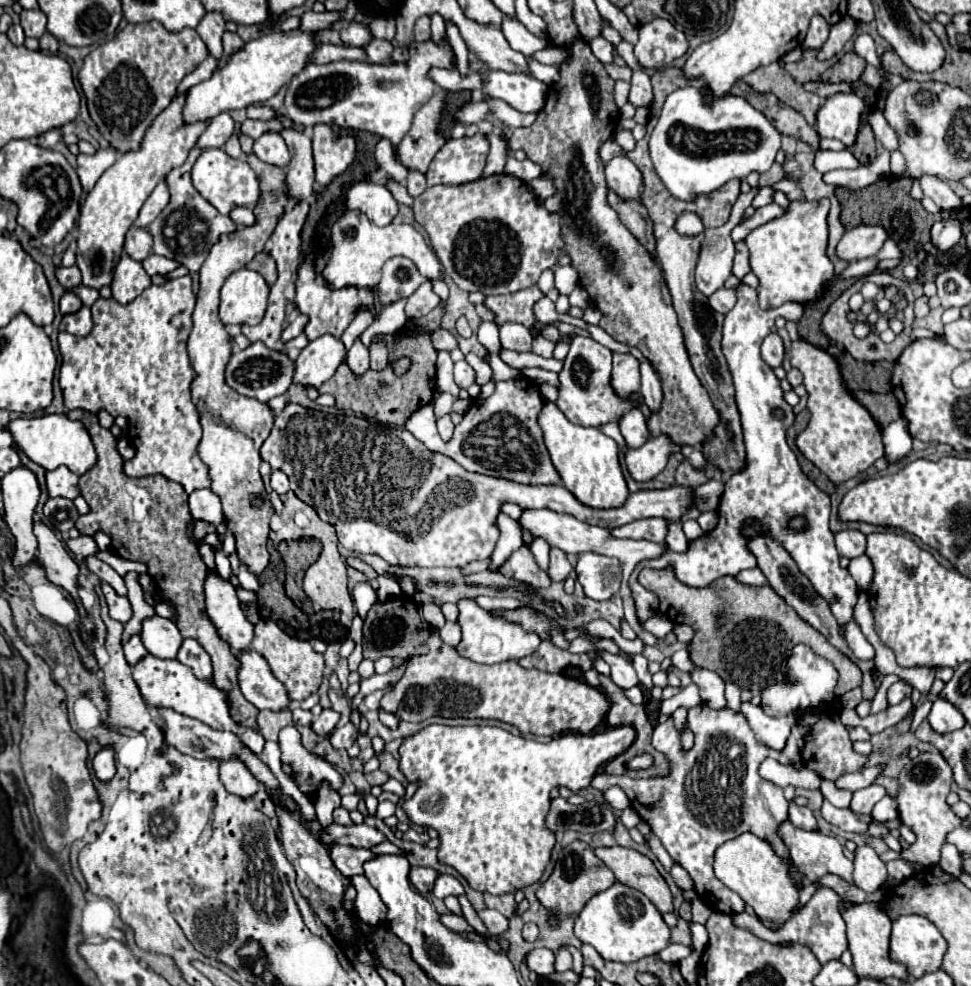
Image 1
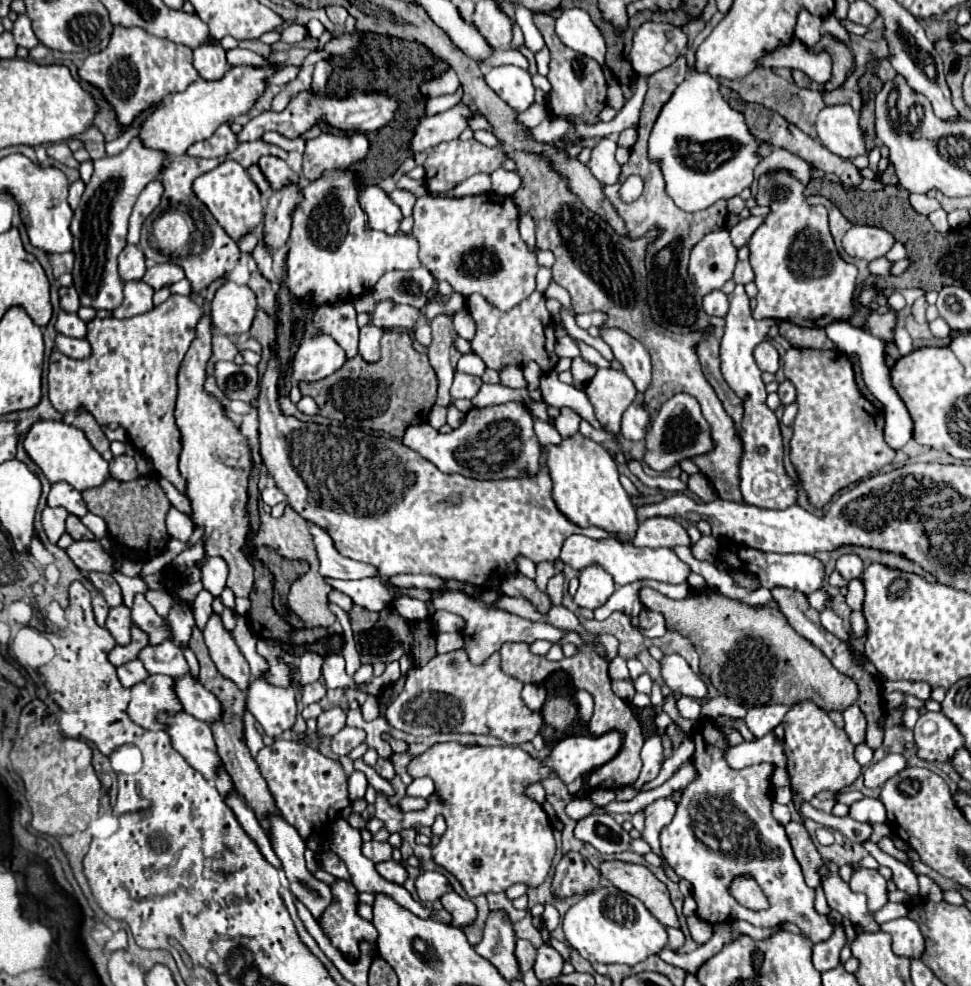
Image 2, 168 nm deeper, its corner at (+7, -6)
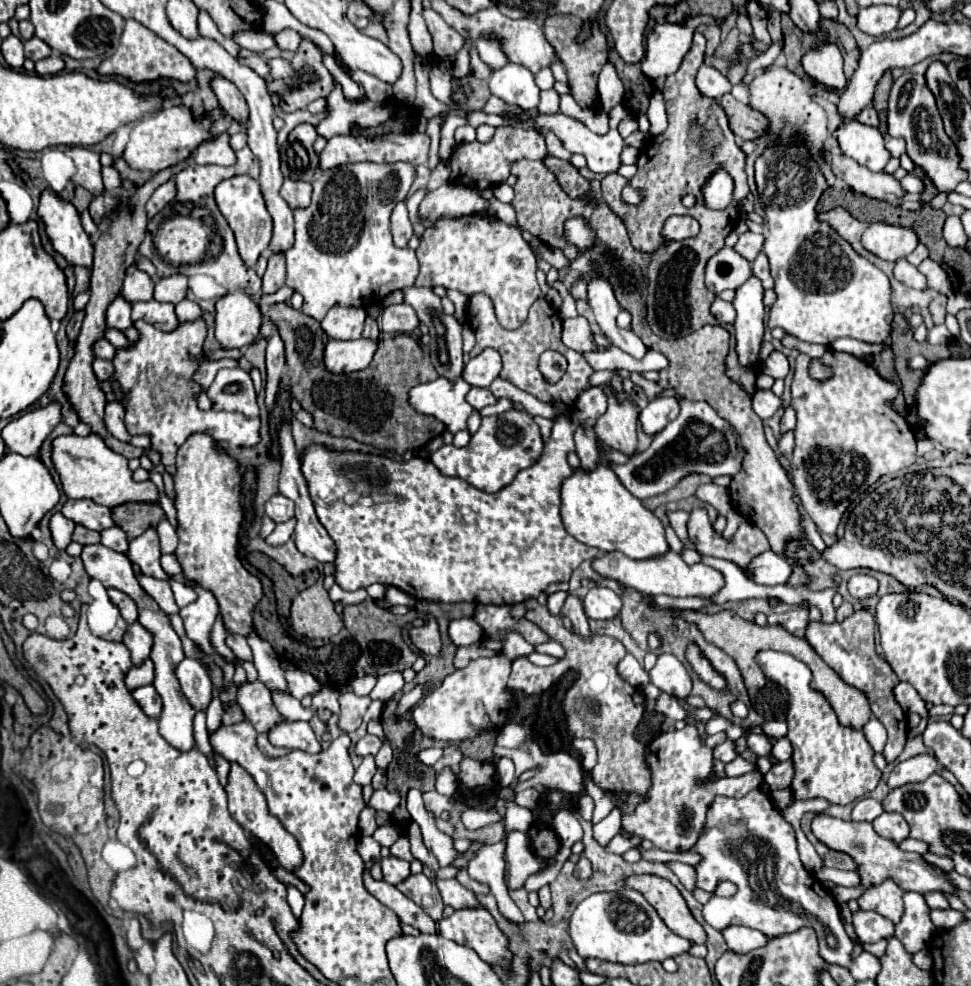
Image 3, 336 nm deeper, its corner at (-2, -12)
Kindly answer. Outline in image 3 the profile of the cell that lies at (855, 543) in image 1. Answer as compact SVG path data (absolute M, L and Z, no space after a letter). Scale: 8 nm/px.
M855 574L849 580L849 594L853 598L861 600L861 602L867 600L867 598L871 598L871 596L875 596L877 594L877 588L879 588L877 580L871 578L871 576L867 576L867 574Z

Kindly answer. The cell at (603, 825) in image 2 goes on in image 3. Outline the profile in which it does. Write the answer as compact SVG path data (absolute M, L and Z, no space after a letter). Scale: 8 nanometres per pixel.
M669 862L669 868L677 874L677 878L683 882L683 886L693 892L695 890L695 880L697 880L697 874L691 866L687 864L681 864L681 862Z

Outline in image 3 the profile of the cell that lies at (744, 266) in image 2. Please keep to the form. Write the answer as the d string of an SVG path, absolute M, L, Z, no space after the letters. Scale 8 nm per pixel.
M763 252L755 258L755 262L751 264L751 268L753 268L753 274L763 282L763 288L773 288L775 286L773 276L769 272L769 260L767 260L767 256Z

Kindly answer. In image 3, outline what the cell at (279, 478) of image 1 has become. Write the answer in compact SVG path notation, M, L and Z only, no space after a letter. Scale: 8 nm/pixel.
M275 494L267 504L265 504L265 514L273 520L273 522L287 522L293 518L295 512L295 504L285 498L283 494Z

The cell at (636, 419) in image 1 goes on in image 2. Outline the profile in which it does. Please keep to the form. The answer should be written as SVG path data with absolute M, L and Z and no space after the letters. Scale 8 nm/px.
M630 404L622 416L620 436L626 440L632 440L632 442L638 442L646 436L648 424L650 424L650 414L642 406Z

